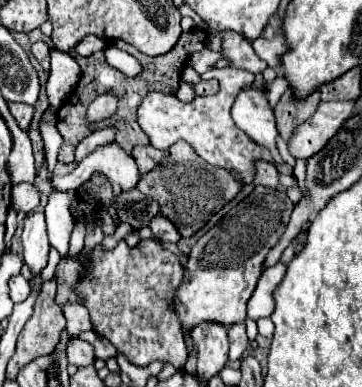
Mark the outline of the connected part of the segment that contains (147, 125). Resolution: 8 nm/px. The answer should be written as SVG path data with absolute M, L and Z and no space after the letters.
M220 68L220 70L212 70L214 76L220 76L220 90L214 96L198 96L194 102L184 104L180 102L176 96L172 94L162 94L162 92L150 92L142 104L138 106L138 124L140 128L146 132L146 136L150 138L150 144L158 150L168 150L174 142L184 140L188 142L196 154L200 158L204 158L208 164L216 166L216 168L226 168L226 170L234 170L240 174L244 184L252 184L254 180L254 164L258 160L276 164L270 150L256 144L254 140L250 140L246 136L246 132L242 132L232 116L230 116L230 108L240 92L240 88L244 84L252 84L254 82L254 74L246 72L246 70L238 70L238 68Z

